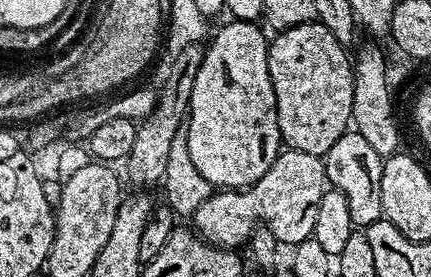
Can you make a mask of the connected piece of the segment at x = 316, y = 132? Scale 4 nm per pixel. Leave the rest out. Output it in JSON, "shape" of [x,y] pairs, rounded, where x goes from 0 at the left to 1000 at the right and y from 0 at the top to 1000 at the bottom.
{"shape":[[[733,79],[650,105],[622,148],[652,502],[668,531],[752,567],[819,430],[819,231],[803,162]]]}

